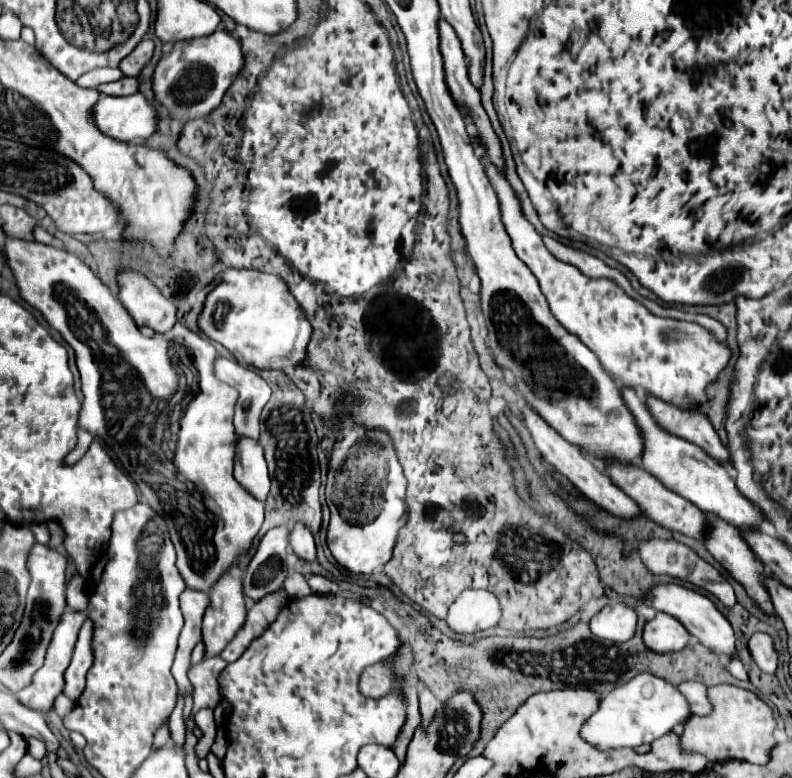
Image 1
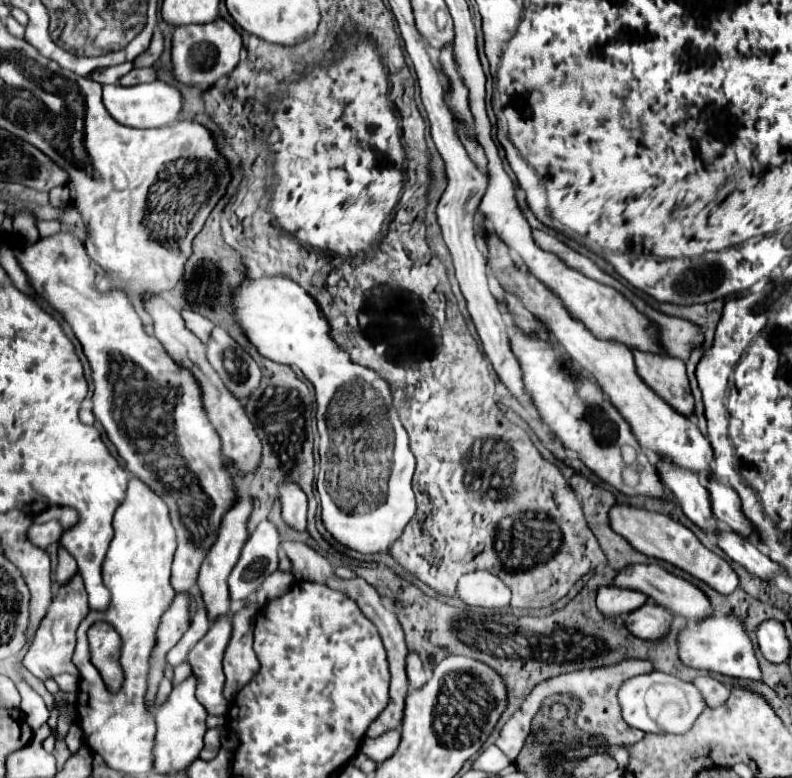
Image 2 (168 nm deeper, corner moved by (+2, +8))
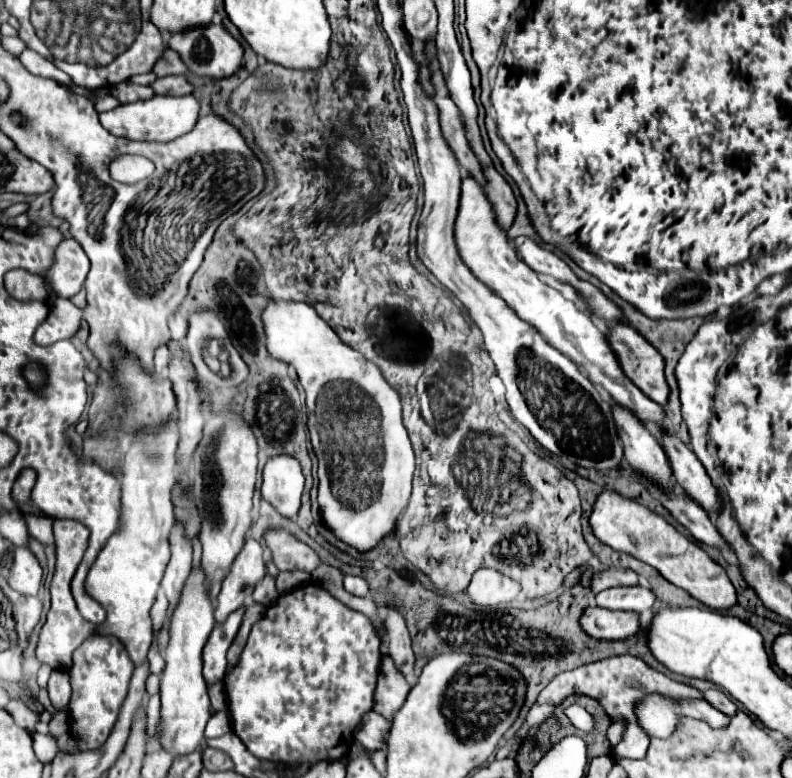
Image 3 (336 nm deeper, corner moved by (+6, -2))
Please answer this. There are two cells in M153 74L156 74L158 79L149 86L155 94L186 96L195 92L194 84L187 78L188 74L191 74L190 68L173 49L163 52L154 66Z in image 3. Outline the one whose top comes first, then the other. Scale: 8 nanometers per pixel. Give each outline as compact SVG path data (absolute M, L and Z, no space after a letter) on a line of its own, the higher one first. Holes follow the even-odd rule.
M167 49L167 51L163 52L161 59L156 62L153 74L156 74L158 78L162 78L172 75L188 76L191 72L177 51Z
M172 75L158 78L149 86L159 95L186 96L195 92L195 86L187 76Z

